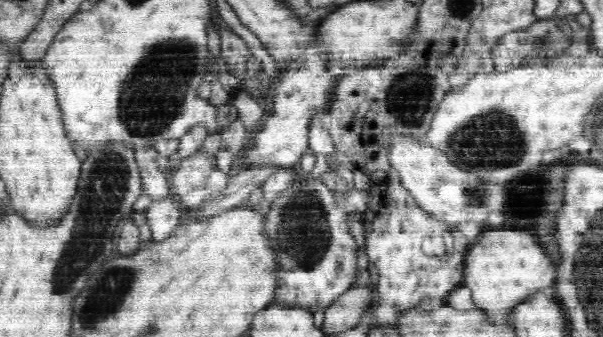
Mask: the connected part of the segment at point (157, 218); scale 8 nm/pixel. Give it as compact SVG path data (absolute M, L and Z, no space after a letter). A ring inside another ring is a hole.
M171 199L152 201L144 212L153 241L162 241L172 235L178 222L177 205Z

